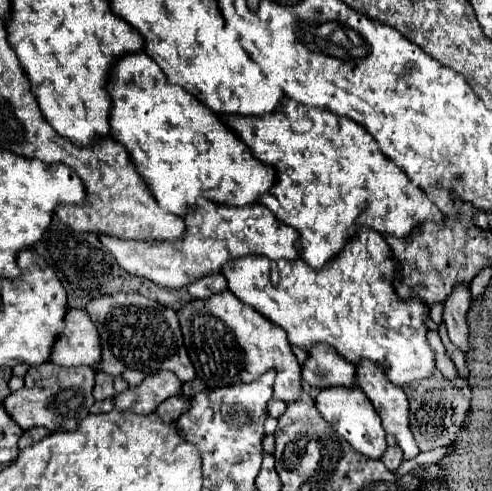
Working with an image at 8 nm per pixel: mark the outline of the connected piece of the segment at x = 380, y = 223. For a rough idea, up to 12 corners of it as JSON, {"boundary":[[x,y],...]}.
{"boundary":[[283,97],[219,115],[275,169],[257,199],[313,269],[435,203],[353,119]]}

